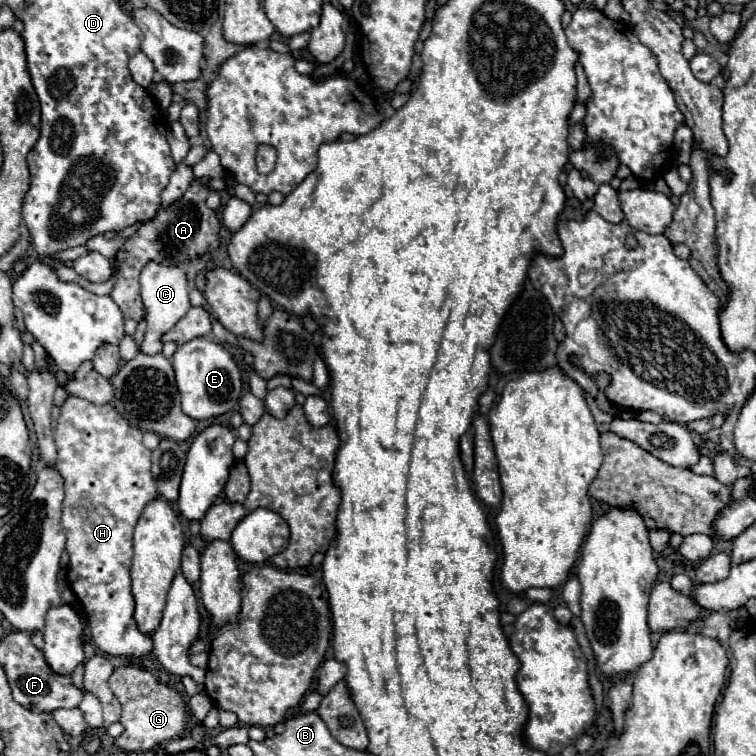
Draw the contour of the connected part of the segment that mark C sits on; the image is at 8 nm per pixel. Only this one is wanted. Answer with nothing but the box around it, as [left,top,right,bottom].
[139,261,191,355]

